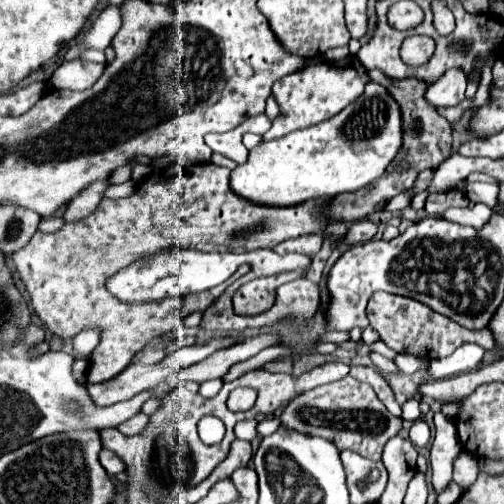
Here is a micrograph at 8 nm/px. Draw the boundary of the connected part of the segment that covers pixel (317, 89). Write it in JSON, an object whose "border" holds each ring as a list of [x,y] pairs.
{"border":[[[351,56],[351,62],[349,58],[337,60],[337,62],[323,62],[323,64],[307,66],[301,72],[283,76],[283,80],[277,80],[273,84],[273,96],[279,104],[281,114],[273,120],[271,130],[265,132],[263,138],[275,140],[293,130],[329,120],[331,116],[339,114],[345,106],[353,104],[363,94],[363,88],[367,82],[369,82],[367,70],[361,66],[361,62],[355,56]]]}

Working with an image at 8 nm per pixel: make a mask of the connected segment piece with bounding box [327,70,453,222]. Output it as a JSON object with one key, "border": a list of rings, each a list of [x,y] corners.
{"border":[[[371,70],[369,76],[373,82],[385,86],[391,92],[391,96],[401,104],[401,114],[403,114],[403,124],[405,124],[405,148],[401,150],[401,156],[389,166],[389,172],[385,172],[385,176],[381,176],[381,180],[377,180],[357,192],[341,194],[335,198],[335,202],[329,204],[327,214],[335,216],[335,220],[339,220],[339,222],[359,220],[359,218],[365,218],[373,212],[383,210],[387,200],[413,188],[417,174],[423,170],[423,166],[437,168],[443,160],[447,160],[451,154],[451,146],[453,146],[451,124],[437,112],[437,108],[433,104],[429,104],[425,100],[425,92],[427,92],[429,84],[425,84],[423,80],[417,80],[417,78],[389,80],[389,76],[385,76],[381,70]]]}

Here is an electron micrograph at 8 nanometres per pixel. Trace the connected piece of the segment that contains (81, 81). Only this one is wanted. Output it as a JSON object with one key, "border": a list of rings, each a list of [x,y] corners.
{"border":[[[71,60],[63,62],[51,76],[51,84],[55,88],[67,88],[67,90],[87,90],[91,88],[99,76],[103,74],[105,64],[95,62],[83,62],[83,60]]]}

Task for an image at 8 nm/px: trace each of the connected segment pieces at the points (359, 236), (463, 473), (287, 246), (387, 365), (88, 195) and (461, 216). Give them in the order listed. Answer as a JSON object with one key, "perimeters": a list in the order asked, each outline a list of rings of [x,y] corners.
{"perimeters":[[[[361,220],[361,222],[355,222],[347,234],[345,234],[345,244],[353,246],[353,244],[359,244],[359,242],[367,242],[371,240],[375,234],[377,234],[377,224],[371,222],[371,220]]],[[[463,450],[453,464],[453,480],[455,480],[461,488],[465,488],[465,486],[469,486],[469,484],[473,482],[473,478],[477,478],[477,472],[479,472],[479,468],[477,468],[477,458]]],[[[309,234],[309,236],[299,236],[299,238],[291,238],[281,242],[277,248],[273,248],[277,254],[287,254],[287,252],[299,252],[299,254],[307,254],[313,256],[319,252],[323,244],[323,236],[321,234]]],[[[371,352],[371,360],[373,360],[373,364],[377,368],[381,368],[385,372],[397,372],[397,366],[393,364],[393,360],[389,360],[389,358],[385,358],[385,356],[377,354],[377,352]]],[[[103,180],[101,184],[91,184],[89,188],[85,188],[85,192],[81,192],[81,196],[77,196],[77,200],[73,200],[71,204],[67,204],[65,222],[77,222],[87,218],[89,214],[95,212],[95,208],[99,206],[99,202],[103,200],[103,192],[107,190],[109,180]]],[[[471,204],[467,208],[451,208],[447,212],[447,218],[451,222],[463,224],[463,226],[475,226],[481,228],[481,224],[485,224],[485,220],[489,220],[489,216],[493,214],[493,210],[485,204]]]]}

